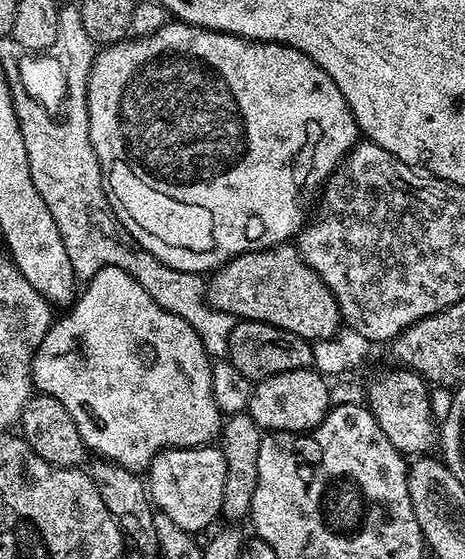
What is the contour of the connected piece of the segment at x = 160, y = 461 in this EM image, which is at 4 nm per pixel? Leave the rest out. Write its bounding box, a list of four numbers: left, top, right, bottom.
[146,444,226,535]

